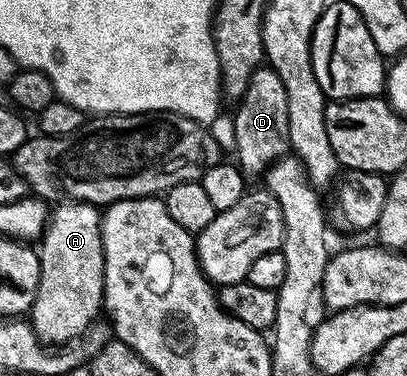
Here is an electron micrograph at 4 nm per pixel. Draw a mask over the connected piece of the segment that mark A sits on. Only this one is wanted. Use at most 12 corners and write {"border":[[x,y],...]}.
{"border":[[51,208],[30,312],[46,345],[79,340],[104,305],[100,216]]}

